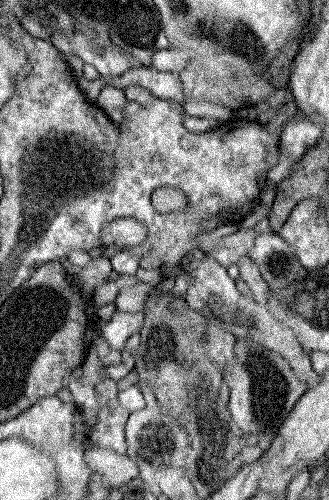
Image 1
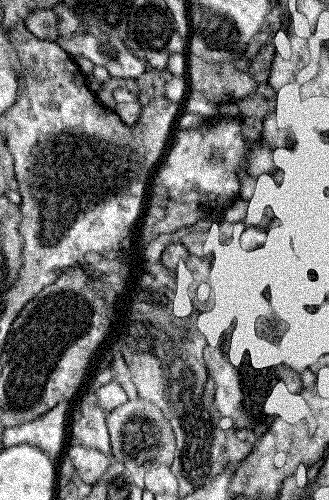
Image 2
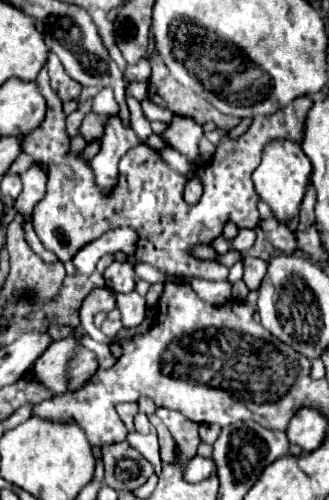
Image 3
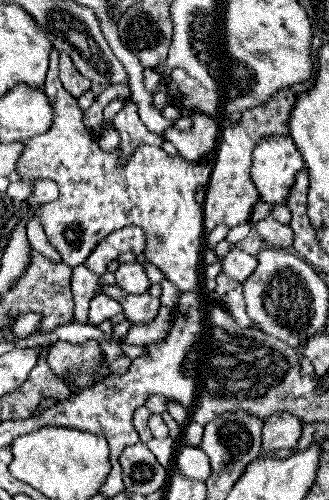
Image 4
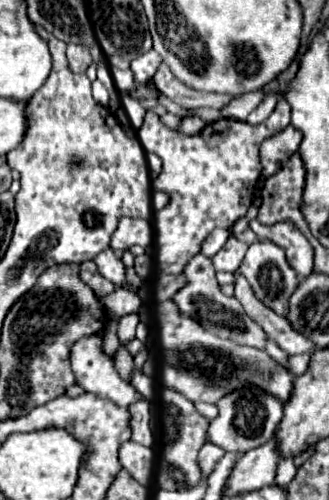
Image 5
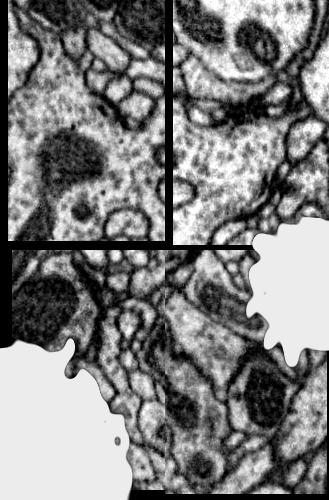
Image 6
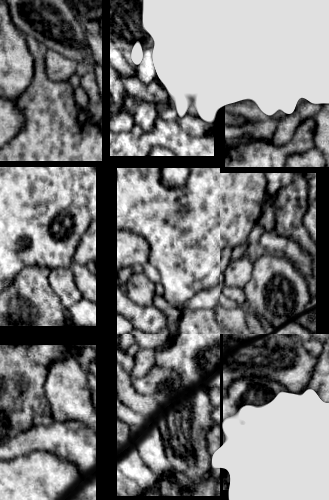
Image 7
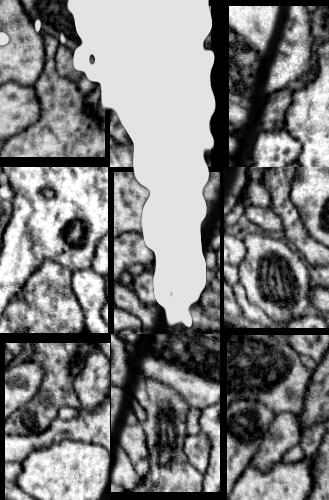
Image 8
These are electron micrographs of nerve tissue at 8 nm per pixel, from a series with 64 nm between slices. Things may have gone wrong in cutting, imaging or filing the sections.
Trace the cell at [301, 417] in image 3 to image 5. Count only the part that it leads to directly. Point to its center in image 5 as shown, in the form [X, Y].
[257, 468]

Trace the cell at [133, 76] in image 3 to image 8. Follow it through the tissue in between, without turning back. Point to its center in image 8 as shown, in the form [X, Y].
[256, 31]

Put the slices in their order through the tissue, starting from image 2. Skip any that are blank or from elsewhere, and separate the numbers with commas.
2, 1, 6, 5, 7, 8, 4, 3

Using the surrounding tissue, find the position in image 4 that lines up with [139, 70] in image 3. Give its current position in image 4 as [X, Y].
[154, 72]

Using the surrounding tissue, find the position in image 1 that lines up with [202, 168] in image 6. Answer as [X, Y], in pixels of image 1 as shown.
[194, 174]

